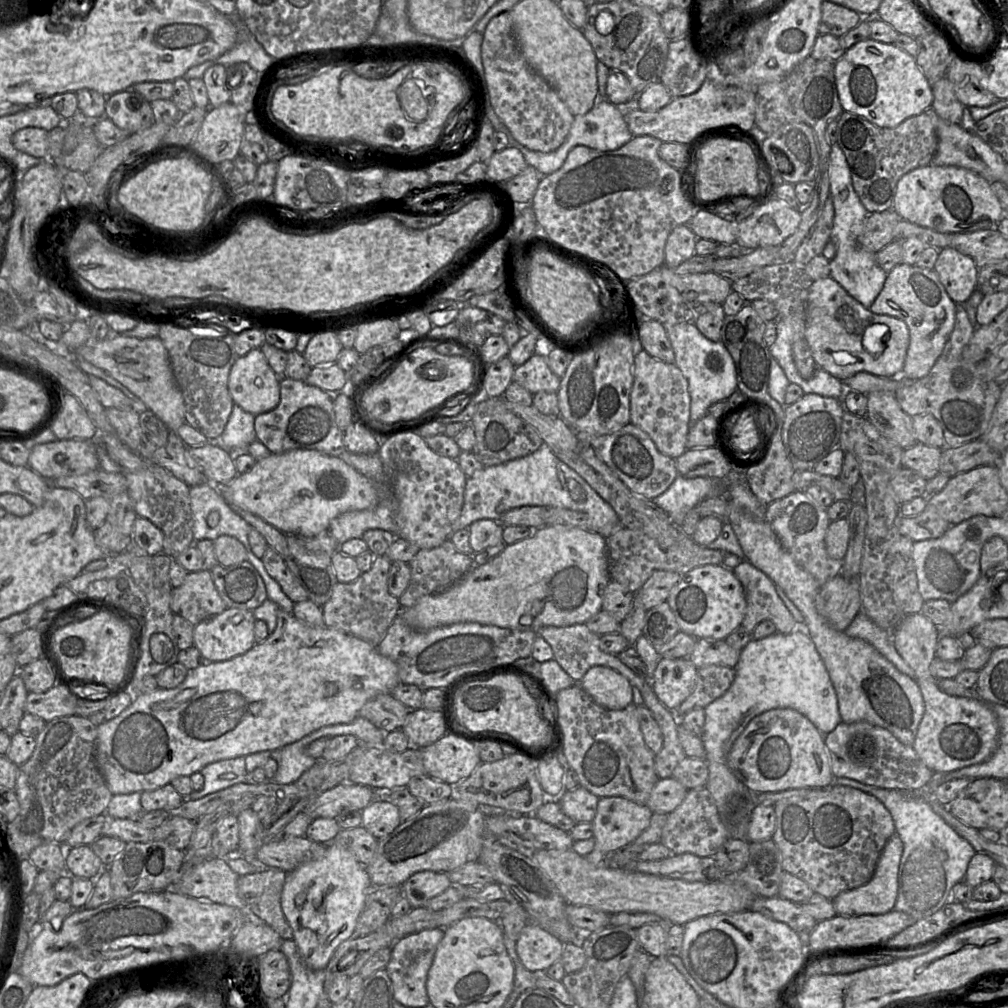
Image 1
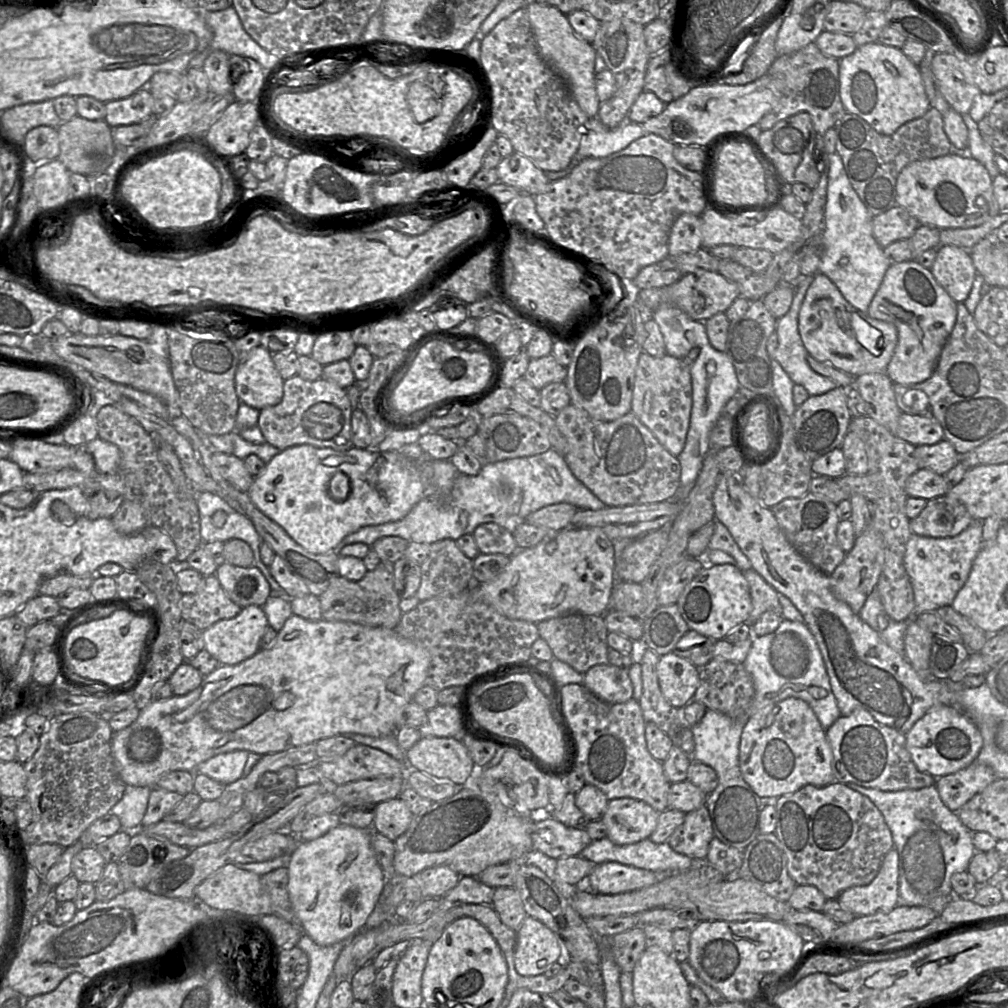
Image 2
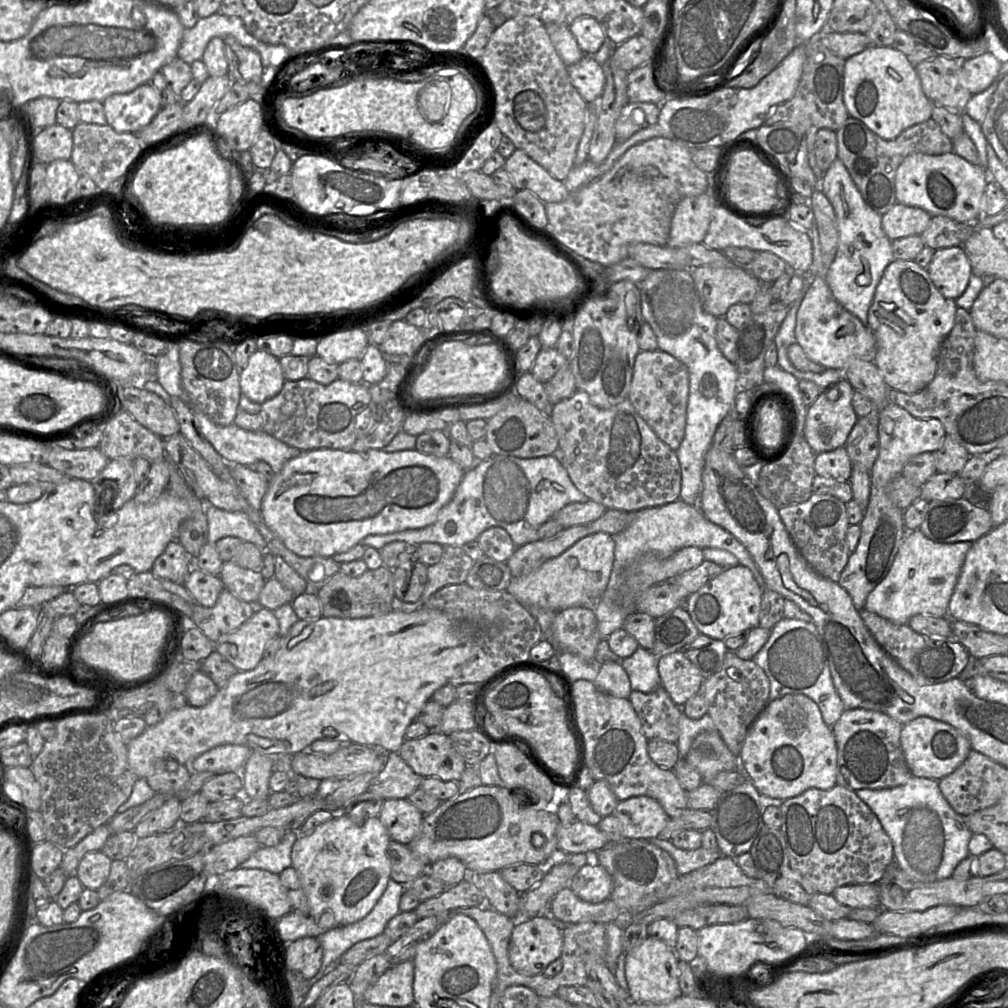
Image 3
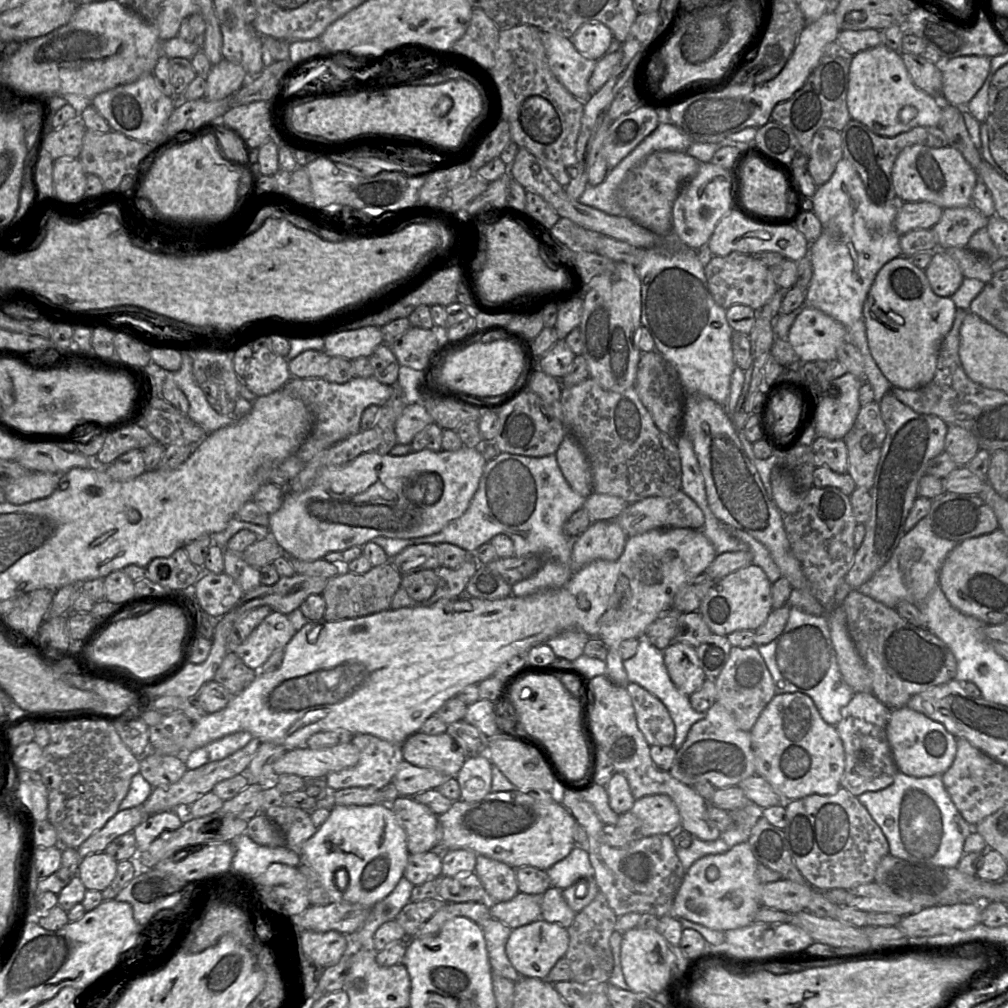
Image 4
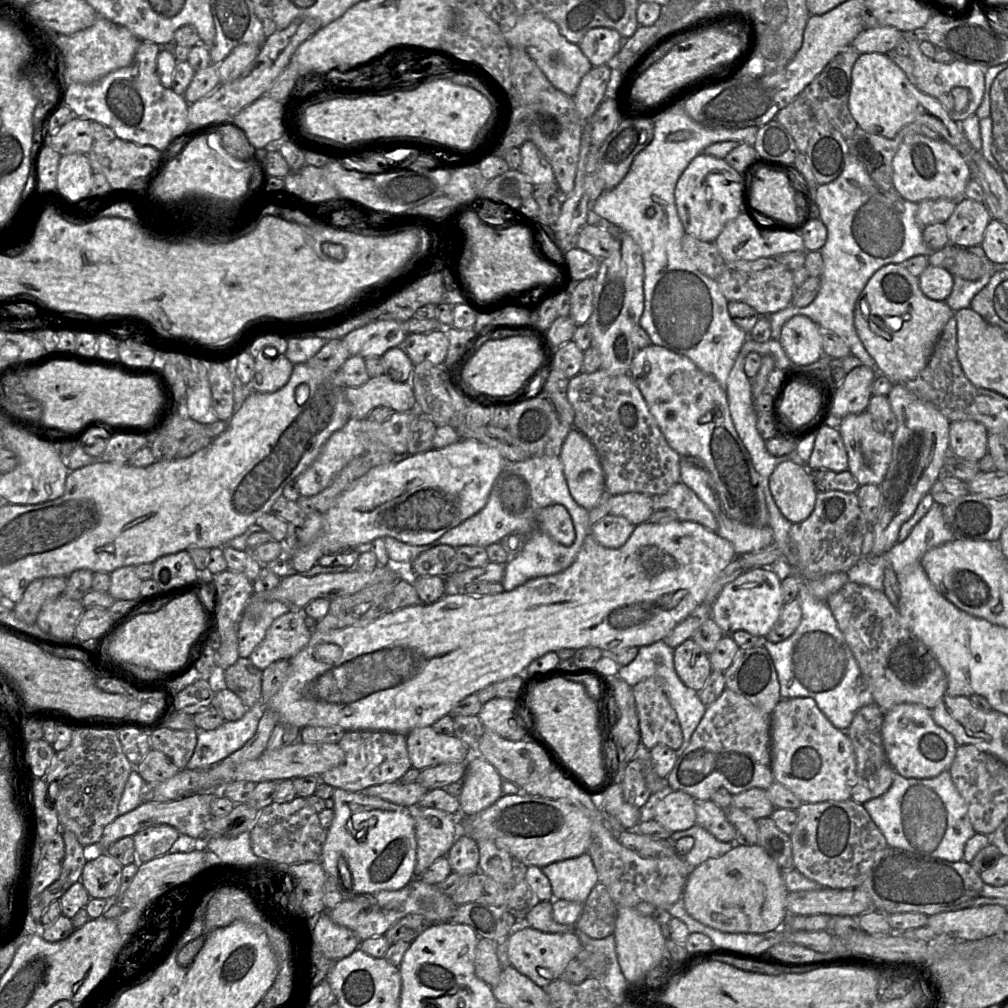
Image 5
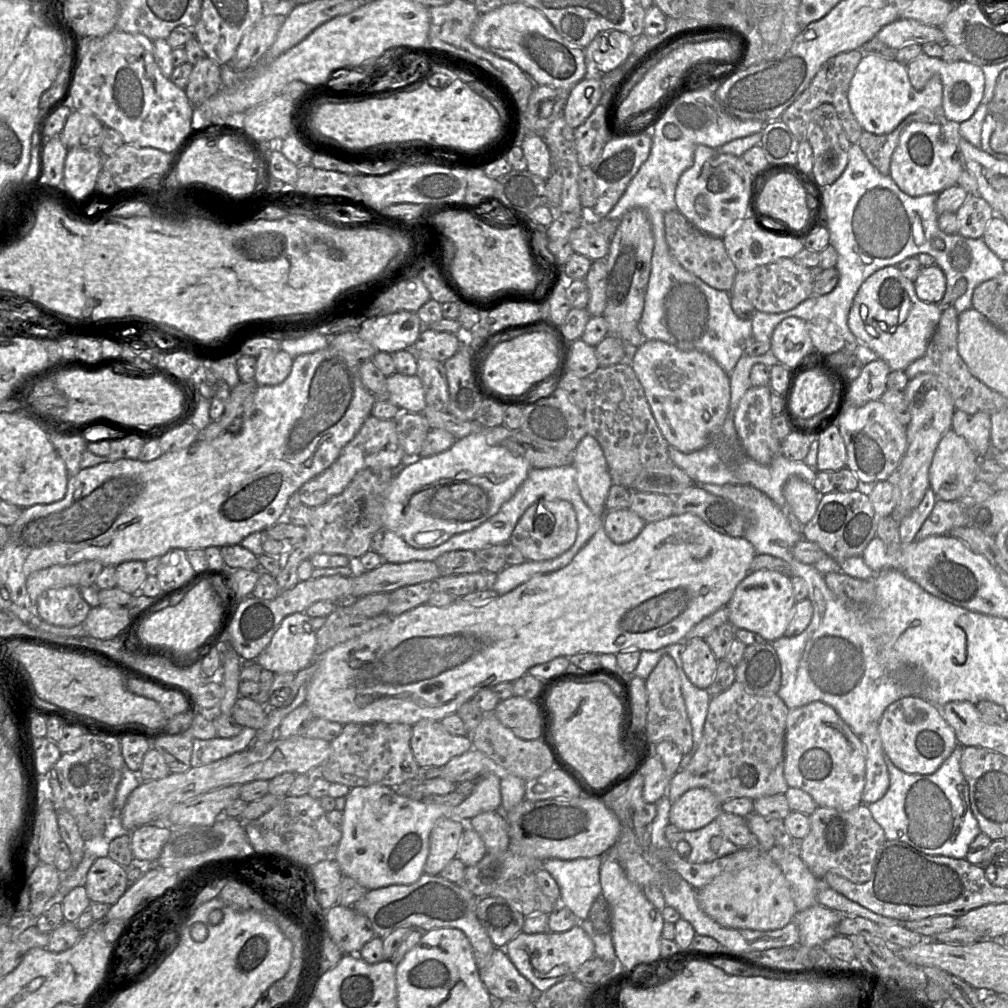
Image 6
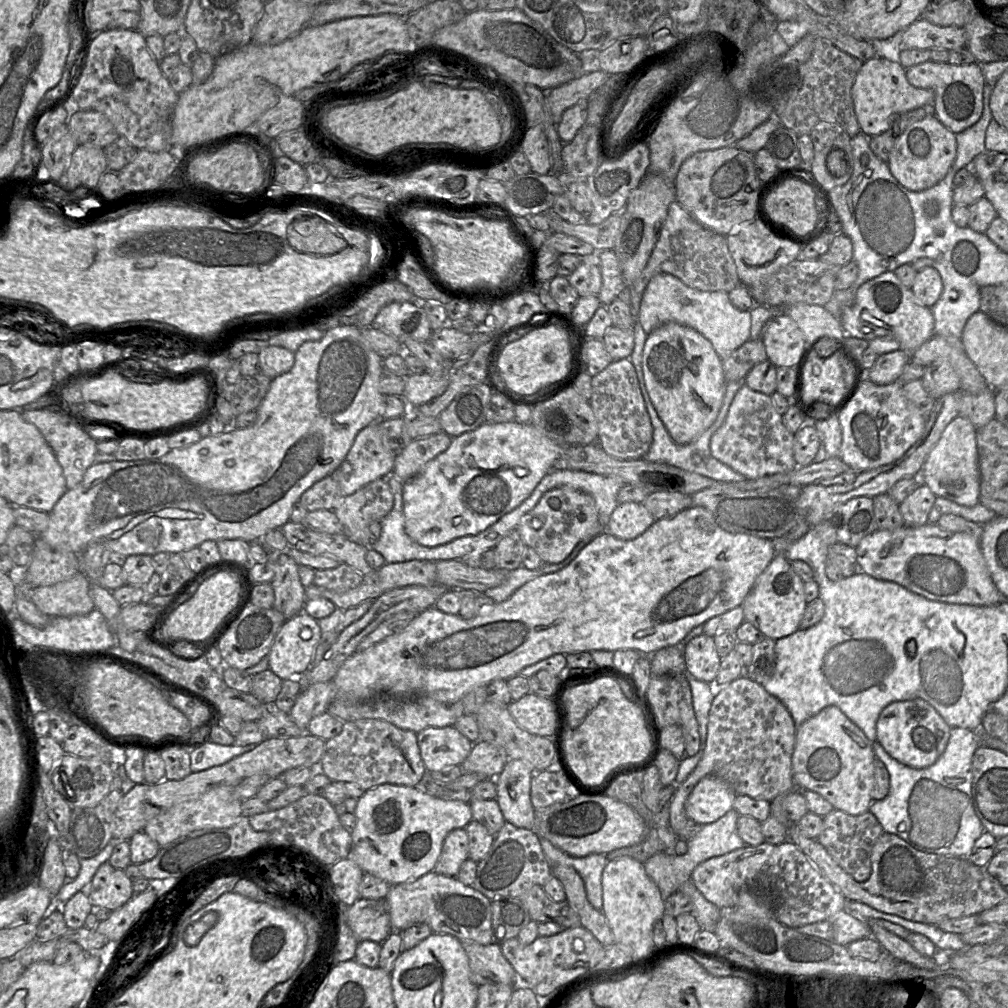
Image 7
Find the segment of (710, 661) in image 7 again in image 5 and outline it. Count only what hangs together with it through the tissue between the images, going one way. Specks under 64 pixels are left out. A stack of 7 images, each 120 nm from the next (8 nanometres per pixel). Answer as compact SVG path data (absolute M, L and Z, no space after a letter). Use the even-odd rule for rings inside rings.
M691 638L674 648L673 662L682 682L699 692L713 669L708 654Z

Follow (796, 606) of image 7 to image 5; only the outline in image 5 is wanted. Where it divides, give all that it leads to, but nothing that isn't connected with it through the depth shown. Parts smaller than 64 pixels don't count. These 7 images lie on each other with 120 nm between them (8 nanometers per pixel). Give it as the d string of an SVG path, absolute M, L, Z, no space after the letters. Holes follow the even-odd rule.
M752 568L726 584L712 603L711 619L725 635L743 630L765 638L777 621L783 606L781 580L769 568Z

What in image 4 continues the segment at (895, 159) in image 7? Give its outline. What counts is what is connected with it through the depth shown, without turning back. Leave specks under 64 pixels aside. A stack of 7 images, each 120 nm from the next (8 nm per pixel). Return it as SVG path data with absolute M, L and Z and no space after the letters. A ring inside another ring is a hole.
M915 144L905 147L897 156L892 169L892 179L899 200L927 201L944 209L971 205L972 191L978 176L957 149L951 146L932 148Z

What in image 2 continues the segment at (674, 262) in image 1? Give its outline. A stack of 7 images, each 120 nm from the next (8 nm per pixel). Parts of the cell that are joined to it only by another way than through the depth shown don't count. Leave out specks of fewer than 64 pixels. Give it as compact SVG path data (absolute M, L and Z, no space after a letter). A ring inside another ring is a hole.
M688 213L680 215L673 223L669 234L669 256L695 252L700 248L702 248L700 216Z

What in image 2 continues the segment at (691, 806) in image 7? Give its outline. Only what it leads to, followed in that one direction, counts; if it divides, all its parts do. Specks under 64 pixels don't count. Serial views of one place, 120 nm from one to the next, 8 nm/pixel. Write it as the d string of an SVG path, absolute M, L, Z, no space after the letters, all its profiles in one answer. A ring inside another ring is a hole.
M630 797L608 801L601 820L607 829L607 838L615 844L631 844L649 838L658 824L659 812L649 804Z

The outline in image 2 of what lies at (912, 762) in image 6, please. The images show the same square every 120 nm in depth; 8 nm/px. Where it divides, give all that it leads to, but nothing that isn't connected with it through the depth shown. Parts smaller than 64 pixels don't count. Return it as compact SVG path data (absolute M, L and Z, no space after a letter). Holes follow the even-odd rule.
M936 705L905 734L906 748L918 771L935 778L954 774L968 767L979 755L983 738L976 724L960 709Z

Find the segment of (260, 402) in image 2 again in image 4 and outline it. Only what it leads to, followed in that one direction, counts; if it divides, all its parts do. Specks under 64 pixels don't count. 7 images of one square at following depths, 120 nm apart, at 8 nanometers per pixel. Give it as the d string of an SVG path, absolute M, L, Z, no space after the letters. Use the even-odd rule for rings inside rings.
M268 348L254 352L243 378L247 388L256 396L266 396L282 388L291 379L288 361Z

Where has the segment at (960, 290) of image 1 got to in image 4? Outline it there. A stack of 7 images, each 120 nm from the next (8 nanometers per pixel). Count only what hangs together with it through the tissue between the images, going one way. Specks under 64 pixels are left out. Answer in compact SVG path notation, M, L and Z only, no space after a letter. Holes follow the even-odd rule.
M937 248L932 252L931 261L924 271L933 292L941 297L951 297L964 279L957 262L942 248Z

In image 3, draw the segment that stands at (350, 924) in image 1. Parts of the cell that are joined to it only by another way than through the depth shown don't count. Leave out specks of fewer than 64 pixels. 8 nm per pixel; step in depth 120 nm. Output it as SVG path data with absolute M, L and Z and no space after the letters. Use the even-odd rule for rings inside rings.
M344 812L320 825L313 831L298 836L291 851L292 867L296 870L302 889L308 899L309 915L323 929L354 923L365 917L385 891L391 879L391 865L386 850L391 840L378 816L368 818L363 824L354 823Z

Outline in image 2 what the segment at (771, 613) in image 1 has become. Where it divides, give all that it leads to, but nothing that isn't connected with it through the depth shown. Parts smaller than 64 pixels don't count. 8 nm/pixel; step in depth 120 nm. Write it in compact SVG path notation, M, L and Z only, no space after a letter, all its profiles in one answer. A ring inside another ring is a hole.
M753 568L742 572L748 582L752 601L752 611L745 623L753 625L766 611L782 616L783 610L778 599L778 592Z

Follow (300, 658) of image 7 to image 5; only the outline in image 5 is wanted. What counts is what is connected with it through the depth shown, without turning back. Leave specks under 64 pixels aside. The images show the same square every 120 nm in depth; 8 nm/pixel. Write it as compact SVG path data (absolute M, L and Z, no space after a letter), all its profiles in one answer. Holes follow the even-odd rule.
M290 611L273 621L267 629L264 639L248 657L260 670L264 670L272 662L280 659L290 660L309 642L312 630L304 623L302 611Z

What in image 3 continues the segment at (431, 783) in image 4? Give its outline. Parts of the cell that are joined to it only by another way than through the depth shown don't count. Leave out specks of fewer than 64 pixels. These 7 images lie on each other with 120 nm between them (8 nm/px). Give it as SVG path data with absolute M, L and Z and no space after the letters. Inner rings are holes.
M390 752L367 791L384 799L407 798L420 787L422 778L398 753Z

